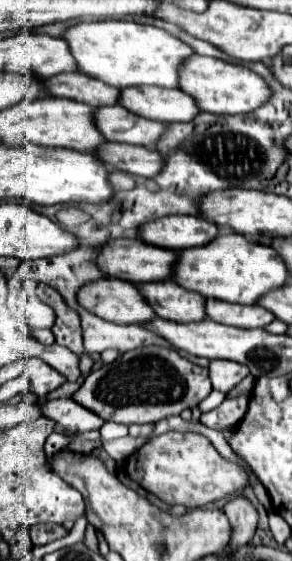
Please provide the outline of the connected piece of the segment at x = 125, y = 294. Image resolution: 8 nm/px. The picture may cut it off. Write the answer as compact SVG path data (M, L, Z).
M101 279L79 291L79 303L91 313L113 323L149 323L157 317L135 283L123 279Z

